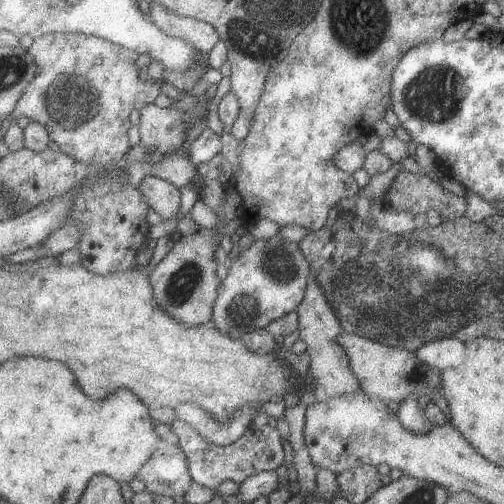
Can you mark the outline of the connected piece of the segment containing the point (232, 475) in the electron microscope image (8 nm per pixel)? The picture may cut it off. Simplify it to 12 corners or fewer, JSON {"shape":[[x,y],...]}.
{"shape":[[186,422],[174,432],[194,482],[241,484],[284,465],[280,432],[249,427],[228,446]]}

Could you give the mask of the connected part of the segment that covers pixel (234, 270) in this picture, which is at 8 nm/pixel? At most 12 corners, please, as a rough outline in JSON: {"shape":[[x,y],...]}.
{"shape":[[280,231],[227,262],[212,324],[236,340],[296,311],[312,273]]}

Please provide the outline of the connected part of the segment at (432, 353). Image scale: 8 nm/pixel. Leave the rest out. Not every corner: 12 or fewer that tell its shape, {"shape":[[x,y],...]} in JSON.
{"shape":[[457,338],[436,339],[413,353],[438,370],[460,366],[466,346]]}

